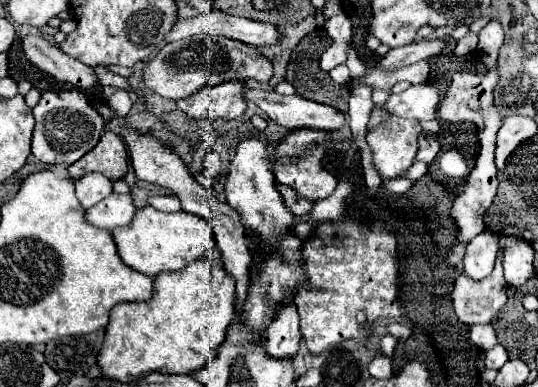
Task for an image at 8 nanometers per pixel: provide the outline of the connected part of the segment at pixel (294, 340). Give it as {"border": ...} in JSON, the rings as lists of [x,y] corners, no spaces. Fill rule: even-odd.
{"border":[[[284,305],[280,309],[280,317],[276,317],[276,323],[272,323],[272,329],[268,329],[268,341],[266,341],[266,353],[272,359],[294,359],[298,355],[302,341],[300,333],[300,319],[294,305]]]}

